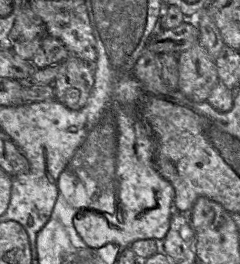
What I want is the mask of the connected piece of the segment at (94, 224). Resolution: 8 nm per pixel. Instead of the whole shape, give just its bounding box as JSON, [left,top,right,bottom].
[73,210,124,248]

